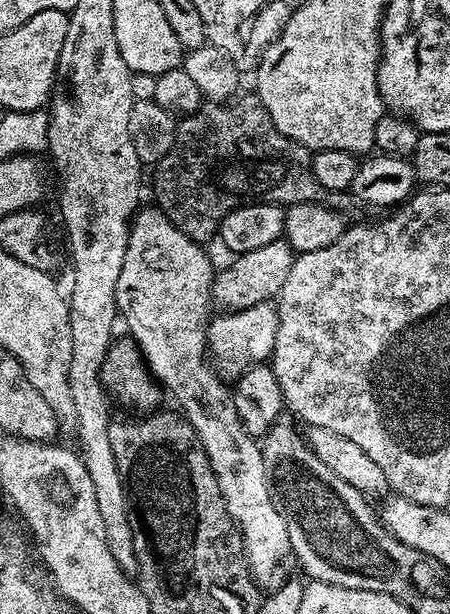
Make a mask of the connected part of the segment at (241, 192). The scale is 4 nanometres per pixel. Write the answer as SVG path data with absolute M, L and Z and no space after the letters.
M253 100L237 101L203 103L195 113L185 114L178 121L172 151L168 151L168 155L164 155L164 159L160 159L157 165L153 166L154 197L158 200L156 205L171 223L194 242L205 243L210 236L213 238L217 234L222 220L241 205L257 203L289 207L296 203L315 201L318 205L343 215L349 215L353 211L356 201L349 192L337 193L328 191L328 187L320 187L308 164L312 156L311 150L288 139L288 135L279 131L262 104Z

